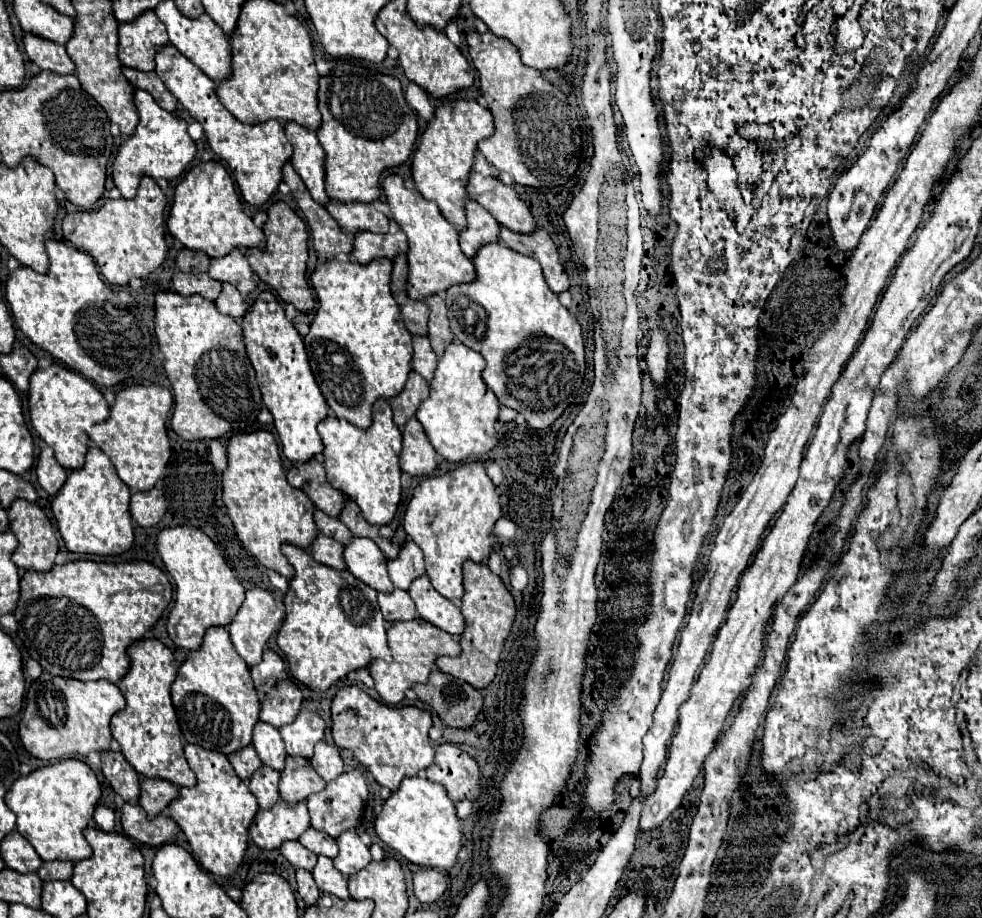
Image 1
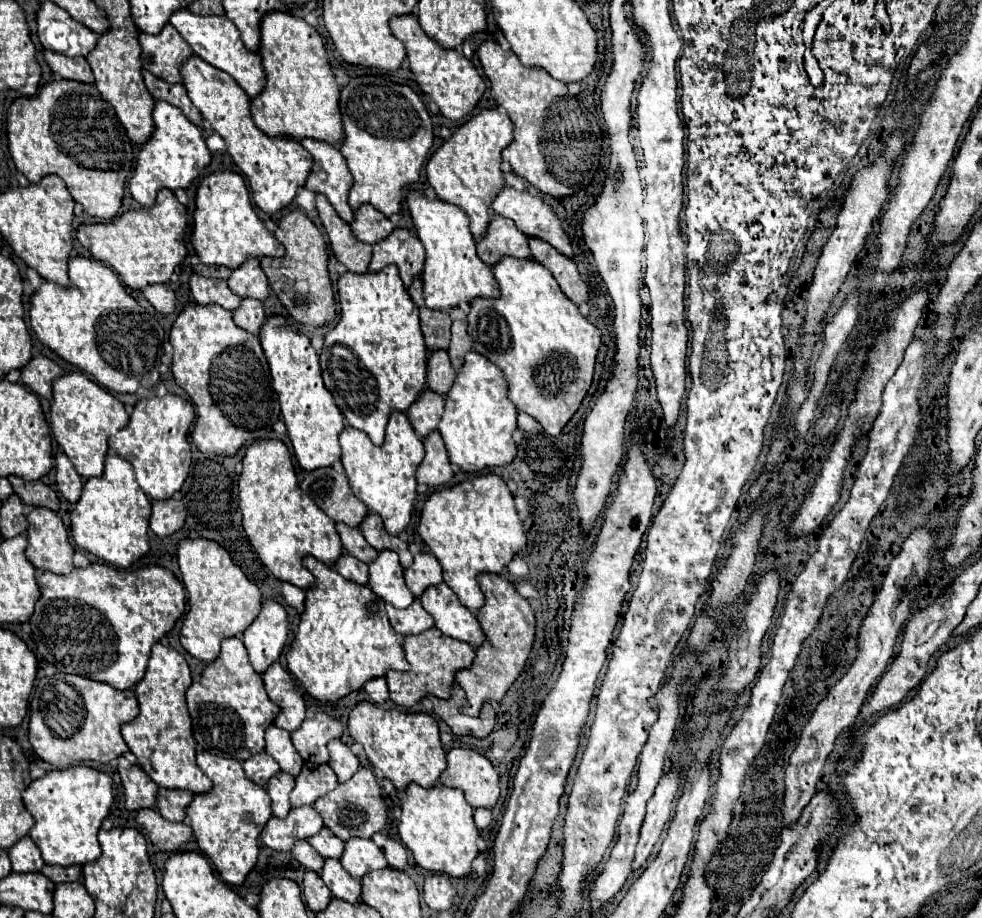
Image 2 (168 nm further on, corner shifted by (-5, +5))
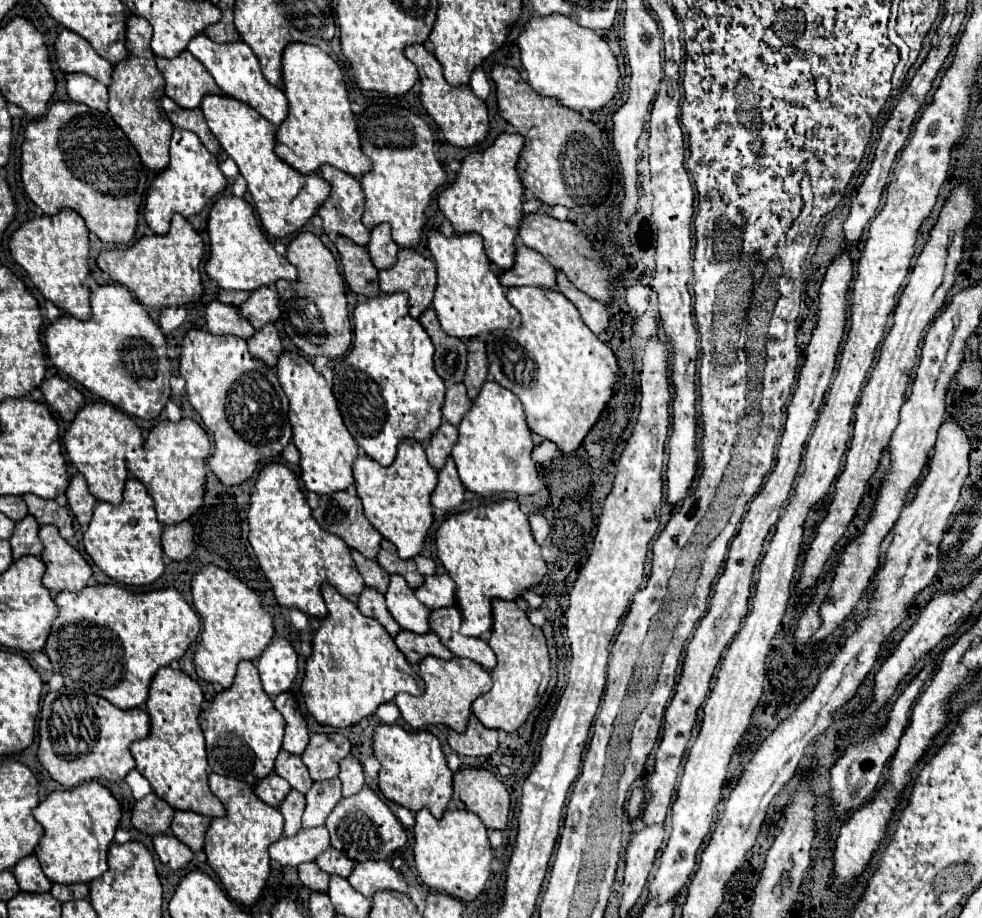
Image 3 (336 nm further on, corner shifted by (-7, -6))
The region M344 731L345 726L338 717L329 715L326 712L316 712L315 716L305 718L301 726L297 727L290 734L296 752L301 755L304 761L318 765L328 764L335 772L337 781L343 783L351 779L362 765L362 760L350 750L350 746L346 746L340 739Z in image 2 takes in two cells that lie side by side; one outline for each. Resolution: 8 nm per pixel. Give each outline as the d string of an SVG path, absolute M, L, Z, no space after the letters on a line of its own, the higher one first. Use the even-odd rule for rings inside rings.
M316 712L315 716L305 718L301 726L290 734L301 758L319 765L329 760L328 743L340 739L344 731L345 726L338 717L326 712Z
M341 739L331 740L328 743L328 752L329 760L326 764L333 769L339 783L351 779L362 765L362 760Z

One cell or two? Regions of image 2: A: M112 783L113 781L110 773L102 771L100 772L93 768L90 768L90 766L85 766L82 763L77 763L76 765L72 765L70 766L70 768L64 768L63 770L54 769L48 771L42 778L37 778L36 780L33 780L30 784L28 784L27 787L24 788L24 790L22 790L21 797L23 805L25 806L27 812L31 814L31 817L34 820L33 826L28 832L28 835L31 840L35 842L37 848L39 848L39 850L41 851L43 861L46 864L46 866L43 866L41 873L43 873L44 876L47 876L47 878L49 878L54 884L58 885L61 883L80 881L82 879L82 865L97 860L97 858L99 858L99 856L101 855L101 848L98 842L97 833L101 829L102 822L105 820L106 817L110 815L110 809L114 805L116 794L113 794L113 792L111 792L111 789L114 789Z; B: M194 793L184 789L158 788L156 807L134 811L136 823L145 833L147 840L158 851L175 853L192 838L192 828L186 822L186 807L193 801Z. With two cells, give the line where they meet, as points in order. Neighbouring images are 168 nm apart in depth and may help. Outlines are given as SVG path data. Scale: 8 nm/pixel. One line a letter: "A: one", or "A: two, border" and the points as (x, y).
A: two, border (46, 865), (48, 863), (60, 866), (81, 865)
B: two, border (155, 808), (166, 819), (185, 821)

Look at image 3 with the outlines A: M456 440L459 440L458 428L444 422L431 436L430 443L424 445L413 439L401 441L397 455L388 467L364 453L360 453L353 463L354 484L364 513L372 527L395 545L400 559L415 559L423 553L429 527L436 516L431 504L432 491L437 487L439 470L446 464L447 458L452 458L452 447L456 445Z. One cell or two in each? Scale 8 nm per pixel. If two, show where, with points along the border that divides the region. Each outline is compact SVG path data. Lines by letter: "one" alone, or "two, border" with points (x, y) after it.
A: two, border (425, 445), (424, 450), (427, 460), (438, 471)

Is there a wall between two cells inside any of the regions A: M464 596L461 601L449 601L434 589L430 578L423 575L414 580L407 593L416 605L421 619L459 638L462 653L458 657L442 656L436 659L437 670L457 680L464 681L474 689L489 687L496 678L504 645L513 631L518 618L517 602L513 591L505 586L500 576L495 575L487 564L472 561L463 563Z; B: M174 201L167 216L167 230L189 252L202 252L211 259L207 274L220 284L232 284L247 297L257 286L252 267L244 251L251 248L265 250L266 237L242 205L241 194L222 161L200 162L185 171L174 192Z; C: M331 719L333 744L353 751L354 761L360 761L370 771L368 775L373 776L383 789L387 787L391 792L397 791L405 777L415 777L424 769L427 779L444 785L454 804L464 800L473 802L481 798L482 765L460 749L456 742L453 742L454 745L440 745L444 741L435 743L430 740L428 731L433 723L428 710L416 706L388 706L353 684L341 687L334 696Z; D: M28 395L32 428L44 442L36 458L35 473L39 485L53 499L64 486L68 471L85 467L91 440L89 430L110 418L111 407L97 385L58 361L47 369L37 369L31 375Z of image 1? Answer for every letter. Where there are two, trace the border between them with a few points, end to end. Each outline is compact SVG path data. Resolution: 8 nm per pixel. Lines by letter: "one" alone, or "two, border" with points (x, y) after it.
A: two, border (459, 604), (465, 626), (464, 631), (458, 637)
B: two, border (243, 251), (239, 248), (234, 248), (224, 256), (211, 259)
C: two, border (436, 743), (433, 761), (426, 770)
D: two, border (44, 443), (52, 449), (57, 462), (67, 471)

